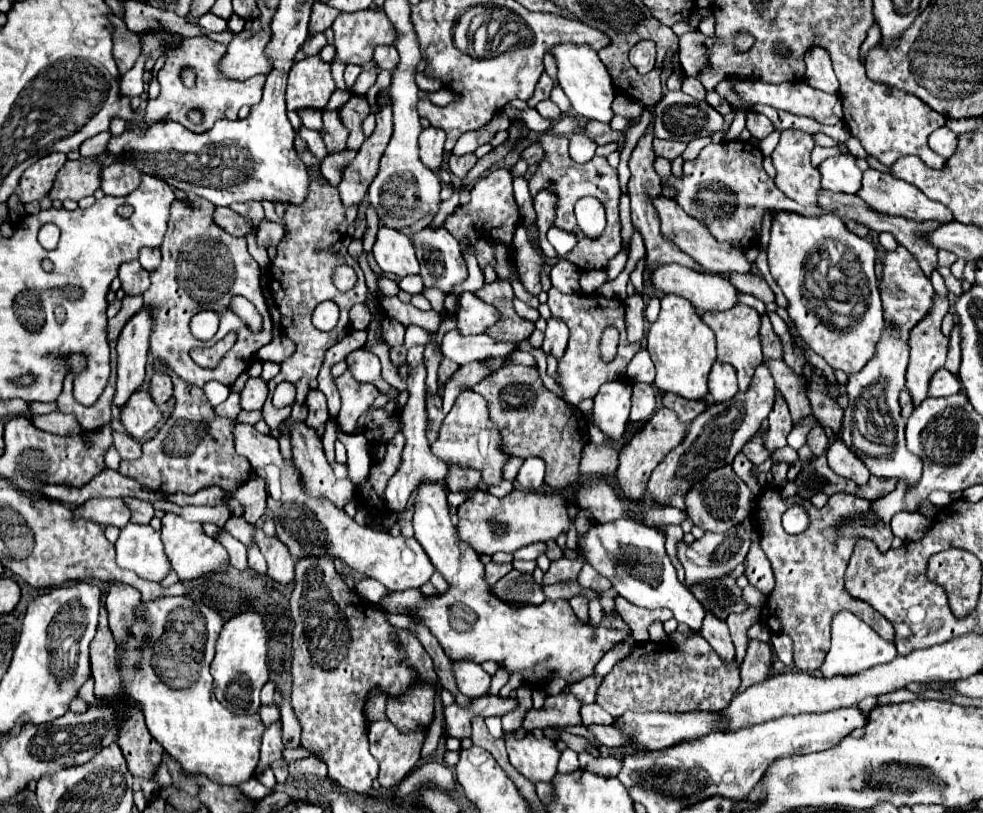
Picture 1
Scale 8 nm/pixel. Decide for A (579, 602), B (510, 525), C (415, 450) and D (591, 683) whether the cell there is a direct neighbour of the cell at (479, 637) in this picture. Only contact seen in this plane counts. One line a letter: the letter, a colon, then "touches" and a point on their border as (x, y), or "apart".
A: touches (575, 614)
B: touches (467, 542)
C: touches (420, 479)
D: touches (580, 680)

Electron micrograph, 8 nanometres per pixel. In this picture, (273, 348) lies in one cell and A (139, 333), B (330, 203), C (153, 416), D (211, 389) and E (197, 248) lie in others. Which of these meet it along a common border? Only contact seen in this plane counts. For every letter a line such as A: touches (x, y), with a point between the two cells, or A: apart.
A: apart
B: touches (293, 344)
C: apart
D: apart
E: touches (263, 346)

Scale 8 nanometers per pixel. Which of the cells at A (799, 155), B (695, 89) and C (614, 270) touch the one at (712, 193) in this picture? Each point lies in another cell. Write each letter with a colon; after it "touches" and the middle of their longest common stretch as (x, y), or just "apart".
A: touches (791, 198)
B: apart
C: apart

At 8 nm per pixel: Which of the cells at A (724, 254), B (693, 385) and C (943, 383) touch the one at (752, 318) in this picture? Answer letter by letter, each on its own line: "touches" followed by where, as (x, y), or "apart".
A: apart
B: touches (713, 334)
C: apart

